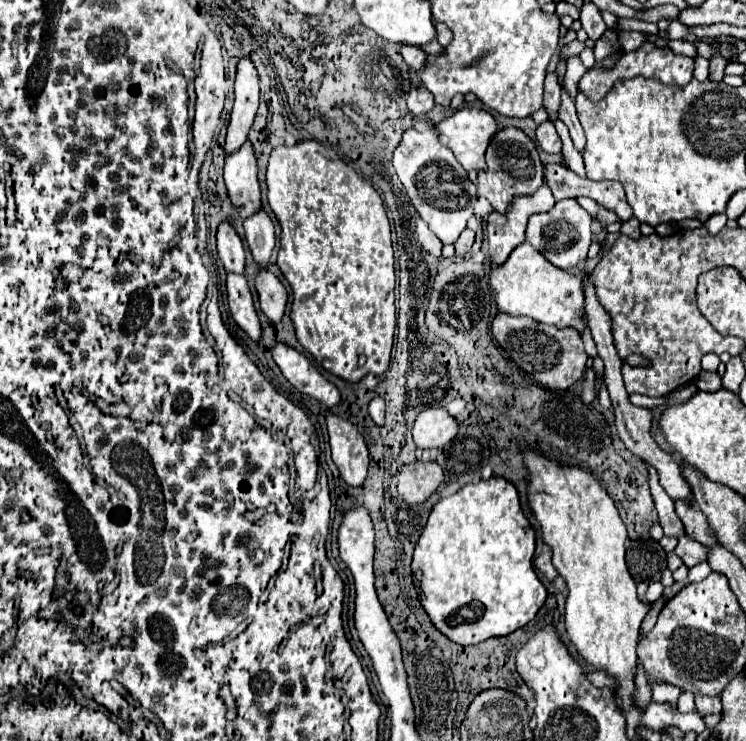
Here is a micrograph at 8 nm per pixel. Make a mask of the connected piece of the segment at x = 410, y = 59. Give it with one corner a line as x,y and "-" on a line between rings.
402,46
402,58
410,68
422,68
426,62
426,54
418,46

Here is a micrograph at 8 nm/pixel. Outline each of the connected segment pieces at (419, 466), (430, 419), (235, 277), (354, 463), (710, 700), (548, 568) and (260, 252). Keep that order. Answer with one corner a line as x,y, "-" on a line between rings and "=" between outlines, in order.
412,462
402,466
398,474
398,494
408,504
422,504
436,492
444,478
442,468
436,462
=
426,408
418,414
412,436
418,448
440,448
454,440
458,434
456,420
446,408
=
228,274
226,280
226,292
228,292
228,308
234,318
234,322
254,340
260,338
260,320
254,310
252,294
248,290
246,278
242,274
=
336,414
326,416
326,426
332,460
338,466
342,480
350,486
360,486
368,470
368,448
362,434
352,422
=
696,696
696,710
700,714
720,714
722,704
718,696
=
544,546
542,548
542,552
534,558
534,566
548,578
548,580
554,580
556,576
558,576
558,572
556,572
556,568
552,566
552,550
548,548
548,546
=
258,210
244,220
244,230
254,260
260,264
260,268
266,268
276,242
276,232
270,216
264,210

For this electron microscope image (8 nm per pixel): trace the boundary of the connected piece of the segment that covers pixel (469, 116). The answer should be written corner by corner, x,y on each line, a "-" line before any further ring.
462,108
436,124
436,128
440,128
440,142
454,152
466,170
486,170
486,148
498,132
498,124
490,112

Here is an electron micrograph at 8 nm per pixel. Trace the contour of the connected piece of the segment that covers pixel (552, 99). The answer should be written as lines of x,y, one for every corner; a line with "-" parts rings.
548,74
544,88
544,108
548,110
550,120
558,118
558,106
560,106
560,84
556,80
556,74

